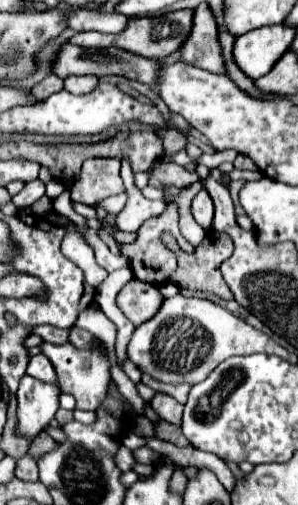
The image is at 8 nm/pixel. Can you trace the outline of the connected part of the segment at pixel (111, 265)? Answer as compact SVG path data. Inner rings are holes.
M89 229L87 231L87 243L93 247L95 251L95 257L97 257L97 263L107 269L109 273L111 271L117 271L117 269L123 269L123 267L129 267L129 261L123 257L123 255L115 255L109 251L109 247L99 239L99 233L95 229Z

